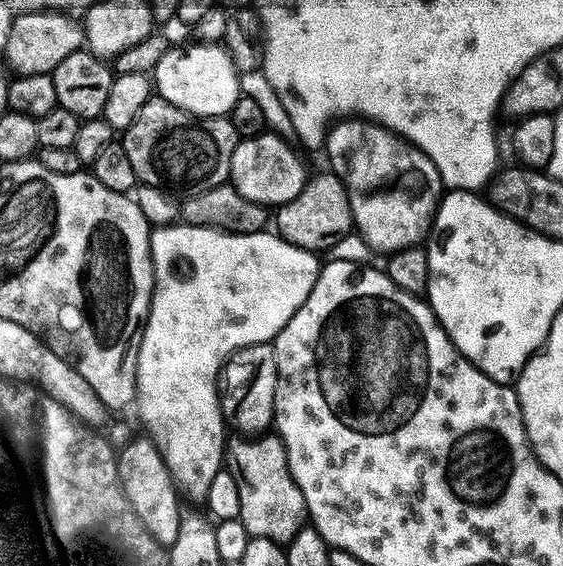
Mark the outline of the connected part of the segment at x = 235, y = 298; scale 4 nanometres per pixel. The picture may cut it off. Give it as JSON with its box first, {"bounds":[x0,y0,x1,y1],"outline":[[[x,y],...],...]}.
{"bounds":[137,221,322,496],"outline":[[[181,221],[176,225],[158,227],[150,234],[149,248],[153,258],[153,300],[149,306],[149,319],[145,323],[145,332],[141,338],[141,348],[137,358],[137,388],[139,407],[141,403],[141,419],[149,426],[149,432],[157,445],[161,448],[161,455],[166,458],[174,478],[182,492],[189,495],[204,496],[209,490],[211,481],[215,481],[215,473],[223,469],[226,458],[227,420],[221,410],[221,396],[219,394],[219,380],[226,363],[236,351],[250,347],[256,343],[269,343],[276,339],[277,334],[285,328],[287,321],[301,308],[303,301],[311,293],[315,281],[321,276],[322,260],[314,252],[304,251],[276,233],[268,230],[256,231],[250,235],[231,235],[227,231],[217,231],[214,227],[191,227]]]}

